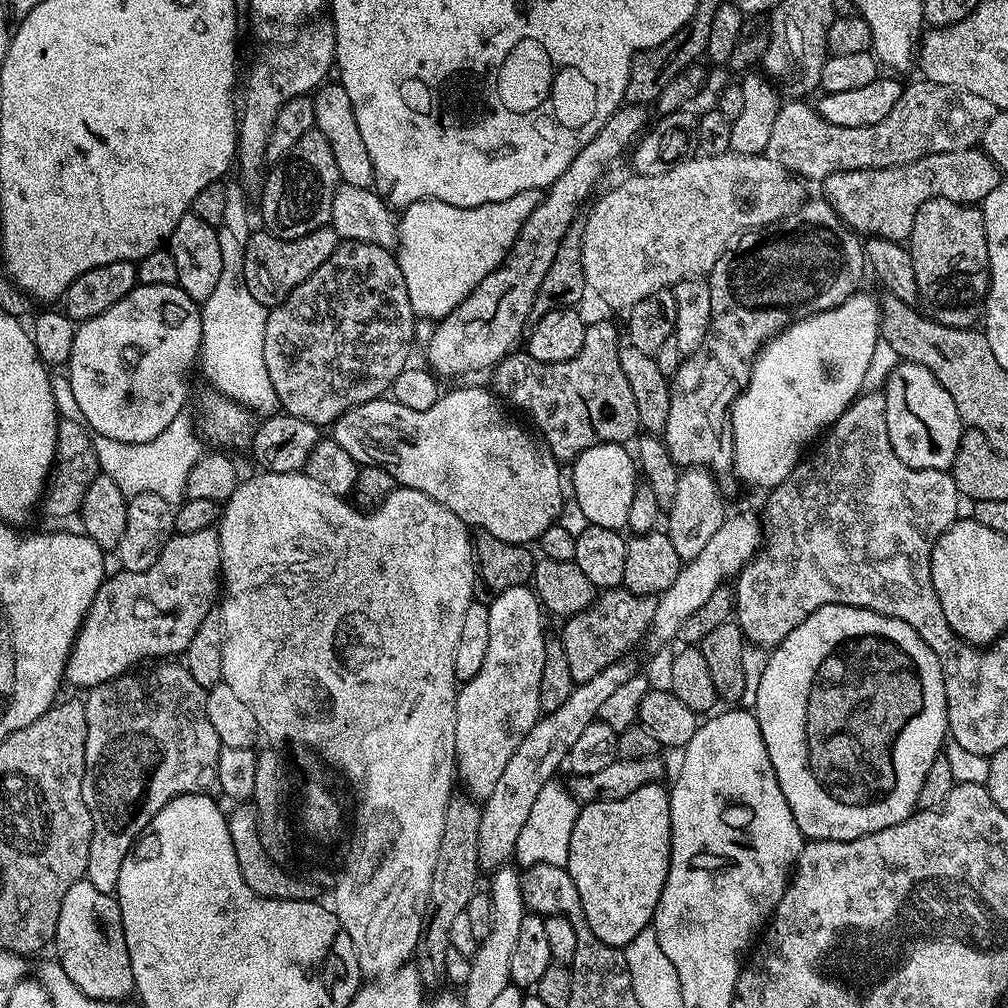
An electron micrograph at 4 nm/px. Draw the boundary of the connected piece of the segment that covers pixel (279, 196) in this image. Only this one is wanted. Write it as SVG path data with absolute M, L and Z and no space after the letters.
M317 130L302 134L302 138L294 142L284 159L273 168L276 169L263 177L259 189L263 227L287 240L297 240L314 230L329 227L334 196L342 181L330 143L323 134Z

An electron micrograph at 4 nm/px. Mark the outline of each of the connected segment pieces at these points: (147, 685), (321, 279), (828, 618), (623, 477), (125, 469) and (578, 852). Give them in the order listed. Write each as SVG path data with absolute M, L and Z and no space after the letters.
M160 662L148 672L148 676L136 676L137 674L125 674L116 680L108 680L104 684L91 689L84 700L86 710L86 766L84 767L84 781L82 782L82 798L90 810L92 819L92 837L90 838L90 862L88 863L87 880L103 892L115 893L118 886L118 874L122 871L122 862L126 862L128 852L132 845L136 843L144 832L144 828L166 802L170 802L176 796L184 796L187 792L197 791L201 787L204 775L211 773L216 767L216 759L221 750L220 739L214 732L214 725L206 712L207 691L202 686L194 682L194 677L190 670L180 662Z
M345 240L336 247L334 254L330 254L330 258L326 258L326 262L322 262L322 266L318 266L318 270L314 270L314 274L310 274L310 278L306 278L306 282L299 284L281 304L269 311L264 331L266 374L270 374L277 405L294 418L302 418L317 426L331 426L339 416L346 414L346 410L371 400L381 399L391 389L394 378L398 378L402 369L409 367L408 355L412 352L412 339L416 336L418 317L412 311L410 294L406 290L406 278L400 269L399 259L390 253L392 252L382 245L374 245L368 241Z
M827 604L814 610L806 622L794 626L783 642L771 649L766 674L762 674L762 682L758 682L754 715L762 730L762 742L766 742L766 754L770 754L770 766L774 766L778 786L782 786L782 794L786 794L786 802L794 814L794 822L798 822L798 830L808 840L853 840L886 830L886 826L898 826L898 822L917 811L918 790L922 790L922 781L926 779L934 758L941 755L948 736L946 686L942 666L934 650L930 650L930 646L926 646L926 642L922 642L920 635L906 622L883 616L869 608L845 604Z
M599 444L582 450L582 454L571 461L571 495L582 506L589 524L606 526L617 530L627 529L630 518L630 502L638 487L638 464L633 453L622 444Z
M181 414L150 442L123 444L114 442L114 438L93 435L94 452L98 454L100 471L105 476L118 482L118 490L129 498L149 492L158 494L158 498L166 498L173 506L179 505L185 499L186 478L190 478L190 470L194 470L194 462L202 454L201 437L197 429L187 420L187 415Z
M663 783L645 784L641 789L634 790L632 794L627 794L626 798L620 798L617 801L594 801L585 803L578 814L578 822L574 822L574 834L570 834L570 858L567 862L568 873L578 886L578 898L582 898L582 910L586 914L586 922L590 922L590 930L615 948L624 949L637 934L642 934L644 928L653 923L658 898L662 894L662 886L666 882L668 873L668 863L670 862L670 850L672 849L672 823L670 822L670 792Z

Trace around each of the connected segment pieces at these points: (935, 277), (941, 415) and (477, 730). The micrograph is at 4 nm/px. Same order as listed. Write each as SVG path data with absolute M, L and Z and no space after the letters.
M930 198L918 206L910 237L914 282L919 303L929 304L926 315L951 328L970 328L981 323L988 298L988 247L984 213L970 204Z
M909 360L903 361L896 365L892 372L889 372L887 380L885 380L882 391L886 398L886 430L890 434L890 446L894 450L894 454L898 454L898 458L902 458L902 462L906 462L906 466L911 468L929 468L935 472L947 472L952 467L954 458L958 454L958 442L960 441L960 433L962 431L962 421L958 414L958 406L954 406L954 398L950 398L950 394L946 394L946 386L942 386L938 382L938 378L934 378L934 374L930 374L930 370L926 370L926 366L918 366Z
M531 587L511 588L502 594L491 597L488 604L490 614L490 646L486 650L486 662L474 678L463 681L456 693L456 725L454 742L456 743L456 771L459 783L464 783L463 791L477 802L488 799L490 790L498 782L506 762L518 750L522 738L540 719L538 690L542 686L542 662L546 662L546 635L544 636L545 613L540 599Z

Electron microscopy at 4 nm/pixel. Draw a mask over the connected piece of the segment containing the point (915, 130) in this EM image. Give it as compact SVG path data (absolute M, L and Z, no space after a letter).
M923 78L917 81L917 84L909 83L905 87L898 98L898 106L894 106L882 122L874 122L874 126L834 126L826 122L811 103L800 98L789 99L777 110L766 155L805 181L822 182L835 172L889 168L909 164L930 154L979 145L997 108L986 102L986 98L978 98L978 94Z

